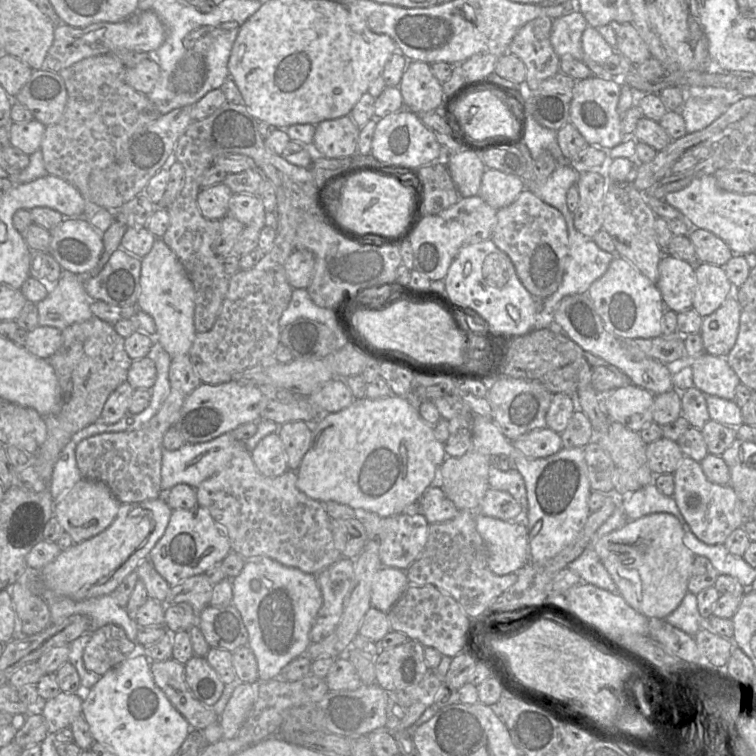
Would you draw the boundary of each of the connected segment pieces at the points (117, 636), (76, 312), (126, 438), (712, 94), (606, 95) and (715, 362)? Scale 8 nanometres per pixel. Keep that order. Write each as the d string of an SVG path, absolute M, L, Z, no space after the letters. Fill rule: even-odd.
M106 624L91 634L83 653L84 666L102 676L139 650L121 626Z
M62 271L58 281L49 287L47 296L36 304L40 326L63 330L71 324L87 321L94 316L83 279L84 276ZM48 313L59 314L59 318L49 318Z
M187 354L171 359L169 381L169 396L162 403L157 413L140 429L96 434L83 439L76 447L76 461L82 478L103 482L121 503L136 503L150 499L158 499L165 494L161 487L163 438L167 430L174 426L177 421L181 407L187 396L202 383Z
M690 86L683 89L686 91L686 100L680 113L687 133L706 128L743 97L737 89L716 86Z
M595 76L576 81L570 103L569 122L577 128L588 144L612 148L624 140L621 115L617 110L621 85L618 79L605 80Z
M703 352L691 359L694 387L705 395L734 400L740 380L725 357Z

